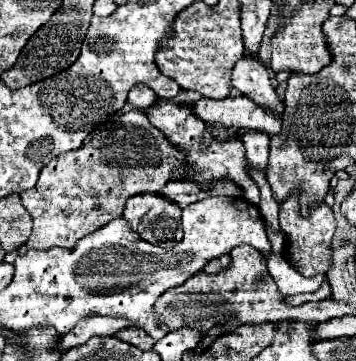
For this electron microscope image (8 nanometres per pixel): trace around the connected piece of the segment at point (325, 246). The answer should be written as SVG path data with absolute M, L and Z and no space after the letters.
M291 194L287 202L281 204L279 226L281 226L281 232L289 236L289 248L285 250L287 252L285 258L299 274L311 278L315 274L325 274L331 268L331 248L329 246L331 246L331 238L335 232L335 218L327 204L319 204L309 216L301 216L297 194Z

